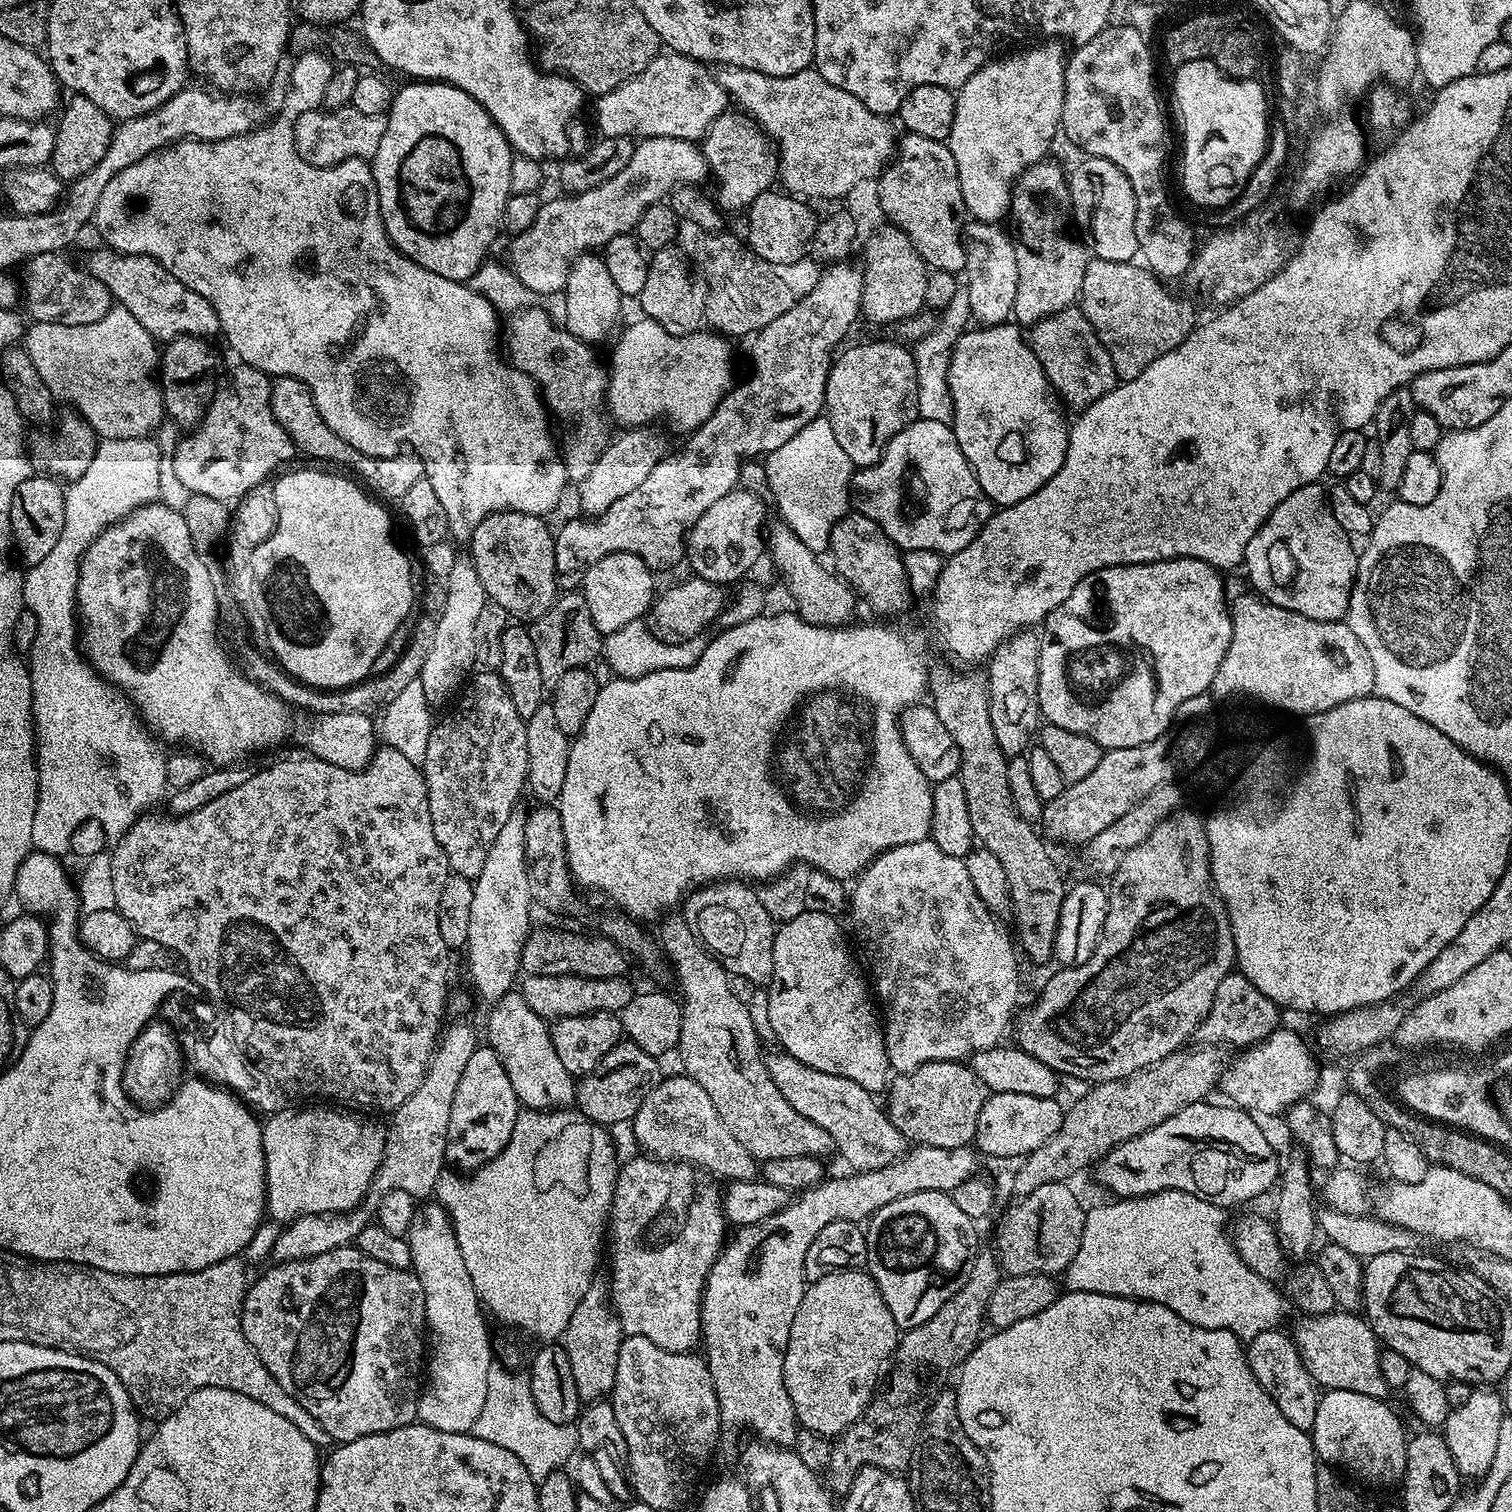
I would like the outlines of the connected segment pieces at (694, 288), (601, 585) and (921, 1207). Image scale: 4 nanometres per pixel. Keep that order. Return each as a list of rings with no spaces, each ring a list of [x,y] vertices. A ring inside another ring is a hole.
[[[675,247],[658,248],[651,253],[646,270],[646,286],[642,286],[638,303],[647,319],[658,322],[670,334],[689,336],[701,327],[704,320],[705,289],[692,281],[688,268]]]
[[[625,552],[606,554],[606,558],[584,569],[582,595],[586,598],[586,607],[590,609],[590,618],[594,618],[594,626],[598,626],[601,634],[622,630],[622,626],[630,626],[630,622],[641,619],[651,609],[657,591],[656,580],[652,576],[655,576],[653,569],[648,568],[638,554]]]
[[[947,1192],[906,1194],[906,1198],[898,1198],[882,1206],[867,1221],[868,1263],[866,1268],[877,1283],[878,1290],[882,1292],[900,1330],[922,1326],[922,1322],[930,1322],[930,1318],[938,1314],[943,1304],[955,1292],[962,1290],[974,1266],[974,1258],[978,1251],[976,1228],[974,1221],[958,1208],[953,1197]]]

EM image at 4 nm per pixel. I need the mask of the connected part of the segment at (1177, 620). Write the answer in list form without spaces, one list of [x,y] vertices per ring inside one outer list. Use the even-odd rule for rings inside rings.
[[[1170,558],[1141,564],[1110,566],[1082,578],[1078,586],[1070,590],[1062,606],[1055,608],[1044,619],[1042,631],[1039,633],[1037,696],[1041,717],[1049,724],[1062,726],[1062,730],[1074,730],[1074,734],[1082,734],[1098,742],[1098,746],[1105,750],[1142,746],[1146,742],[1154,742],[1158,734],[1168,729],[1172,715],[1178,710],[1178,706],[1182,706],[1182,702],[1186,702],[1186,698],[1205,695],[1211,689],[1214,674],[1218,674],[1218,666],[1222,666],[1222,658],[1226,658],[1226,650],[1230,650],[1232,614],[1229,597],[1224,597],[1224,580],[1220,576],[1223,575],[1215,566],[1198,558]]]

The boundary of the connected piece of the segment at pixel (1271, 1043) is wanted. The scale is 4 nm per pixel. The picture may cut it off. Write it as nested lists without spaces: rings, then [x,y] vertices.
[[[1287,1026],[1271,1032],[1265,1040],[1245,1047],[1236,1061],[1229,1063],[1218,1085],[1219,1091],[1229,1096],[1237,1108],[1255,1114],[1257,1117],[1276,1116],[1287,1113],[1297,1102],[1311,1097],[1312,1087],[1320,1076],[1320,1068],[1308,1049],[1308,1044]]]

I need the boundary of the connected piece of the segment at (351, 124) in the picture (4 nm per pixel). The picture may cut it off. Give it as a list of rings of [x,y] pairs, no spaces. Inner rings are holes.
[[[352,107],[301,112],[292,126],[292,147],[310,166],[332,168],[347,160],[367,160],[371,162],[378,154],[378,142],[386,134],[387,116],[378,114],[358,114]]]

